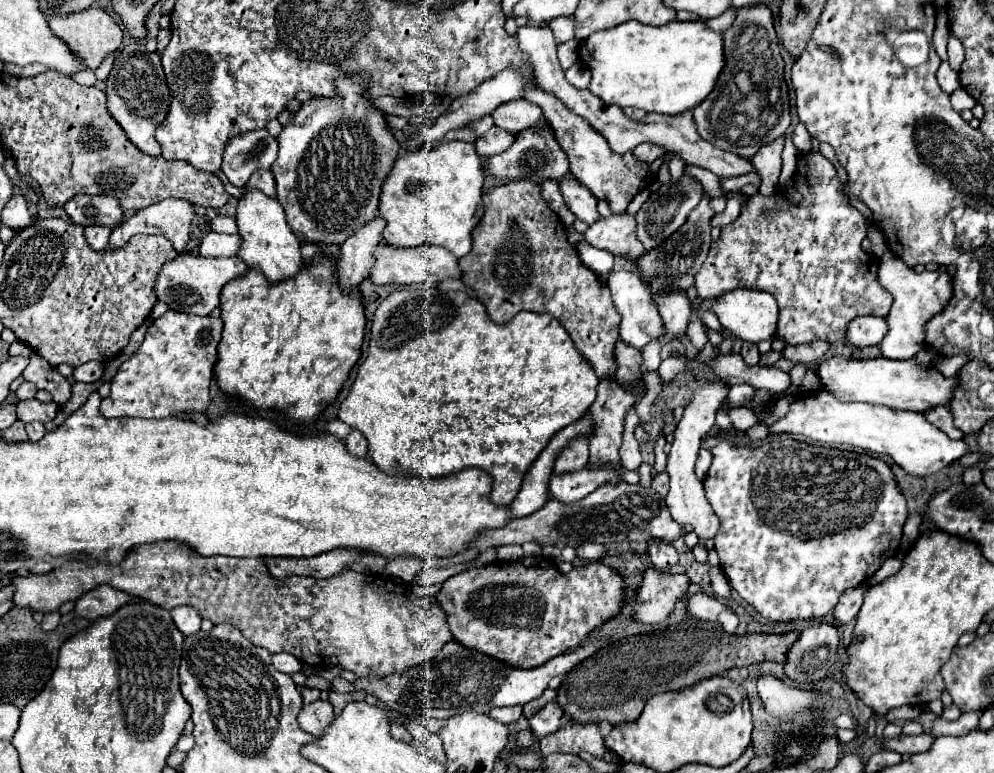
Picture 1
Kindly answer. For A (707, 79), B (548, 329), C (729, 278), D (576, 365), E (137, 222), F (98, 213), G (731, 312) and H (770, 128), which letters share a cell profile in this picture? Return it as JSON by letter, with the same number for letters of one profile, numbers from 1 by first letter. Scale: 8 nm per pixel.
{"A":1,"B":2,"C":3,"D":2,"E":4,"F":5,"G":6,"H":7}

